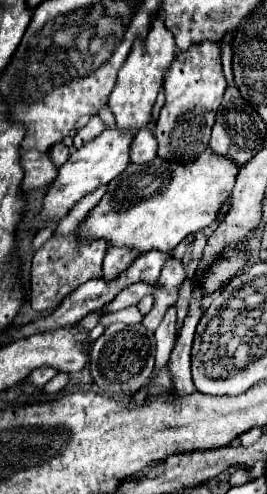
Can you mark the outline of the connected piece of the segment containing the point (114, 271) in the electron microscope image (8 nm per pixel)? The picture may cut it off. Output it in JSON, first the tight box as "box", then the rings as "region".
{"box":[104,249,136,279],"region":[[[108,249],[104,257],[104,279],[116,279],[132,261],[136,259],[136,253],[132,249]]]}

